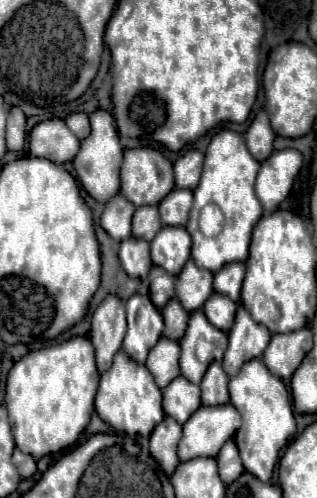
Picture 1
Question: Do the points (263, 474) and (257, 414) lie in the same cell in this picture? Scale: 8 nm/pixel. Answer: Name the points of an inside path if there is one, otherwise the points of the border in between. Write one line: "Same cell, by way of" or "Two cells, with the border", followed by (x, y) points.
Same cell, by way of (267, 472), (264, 422)

